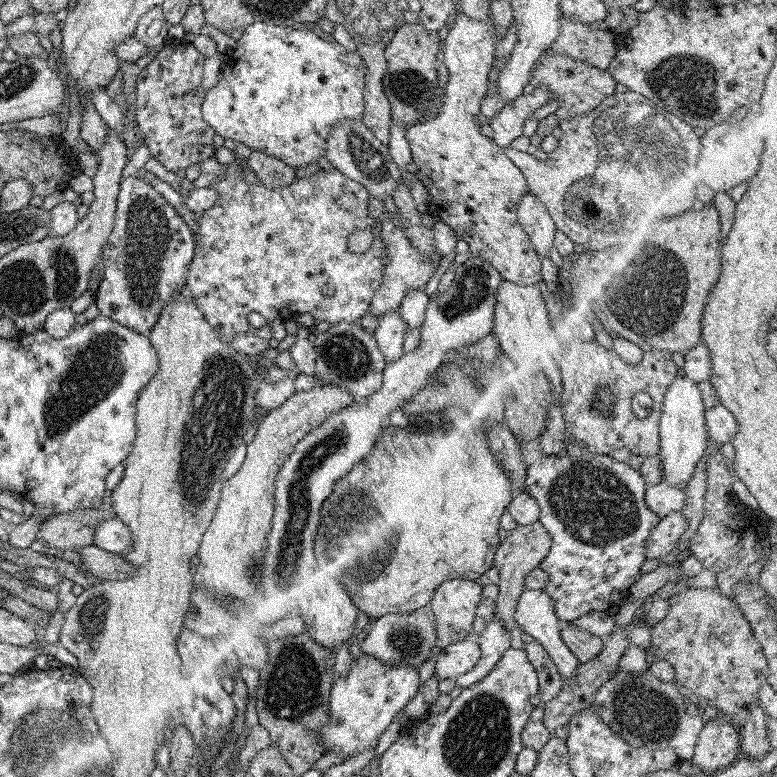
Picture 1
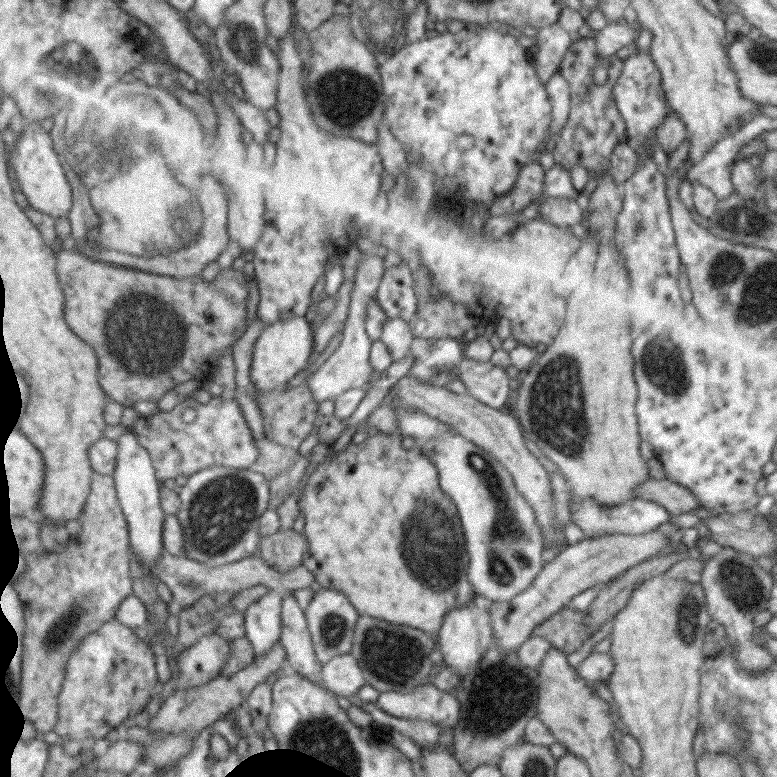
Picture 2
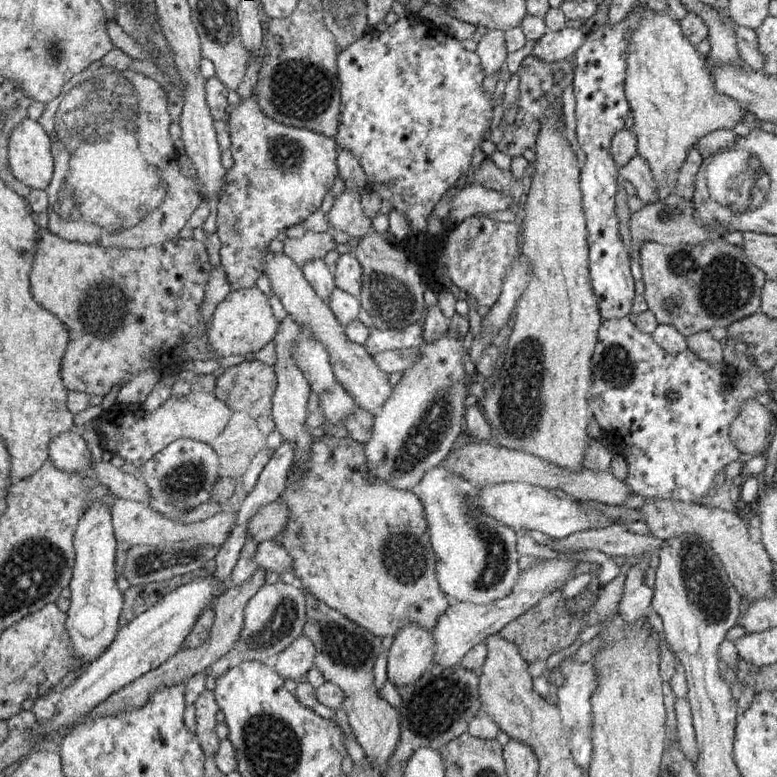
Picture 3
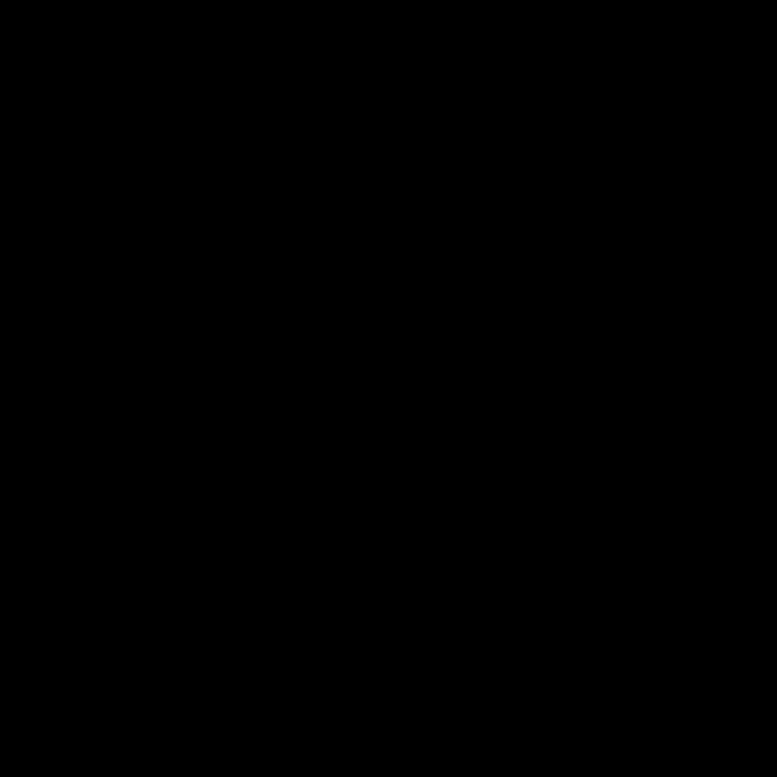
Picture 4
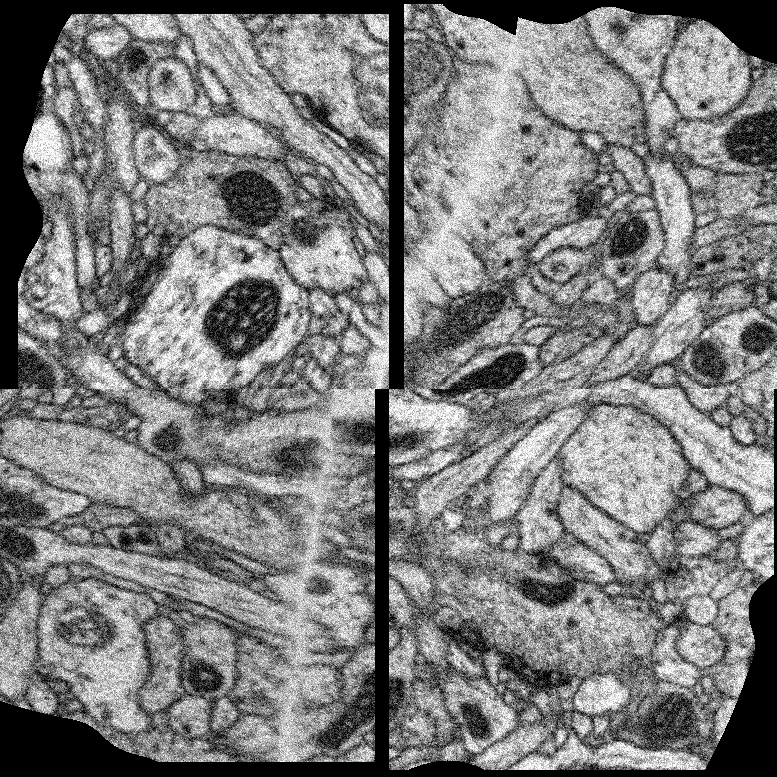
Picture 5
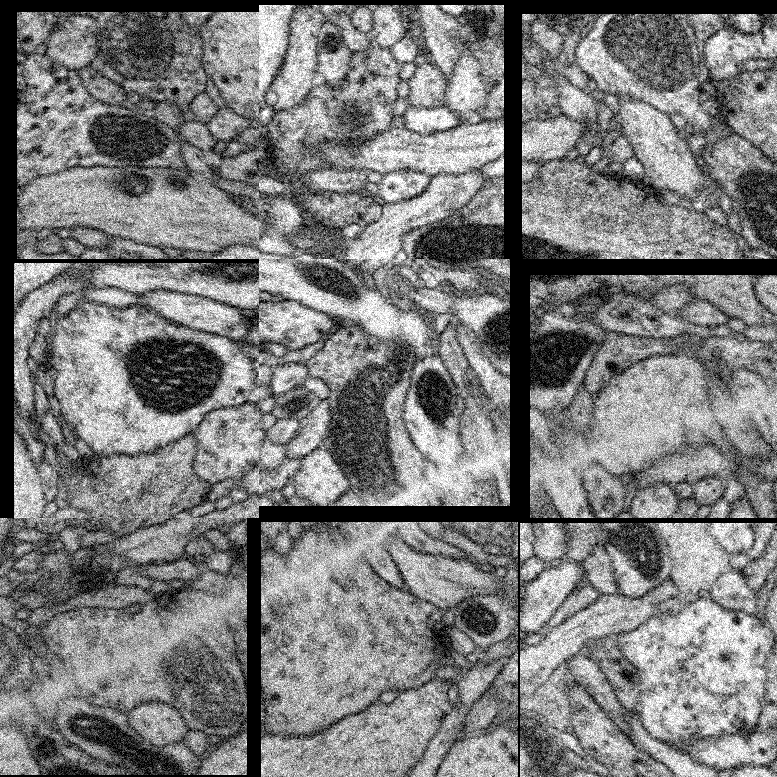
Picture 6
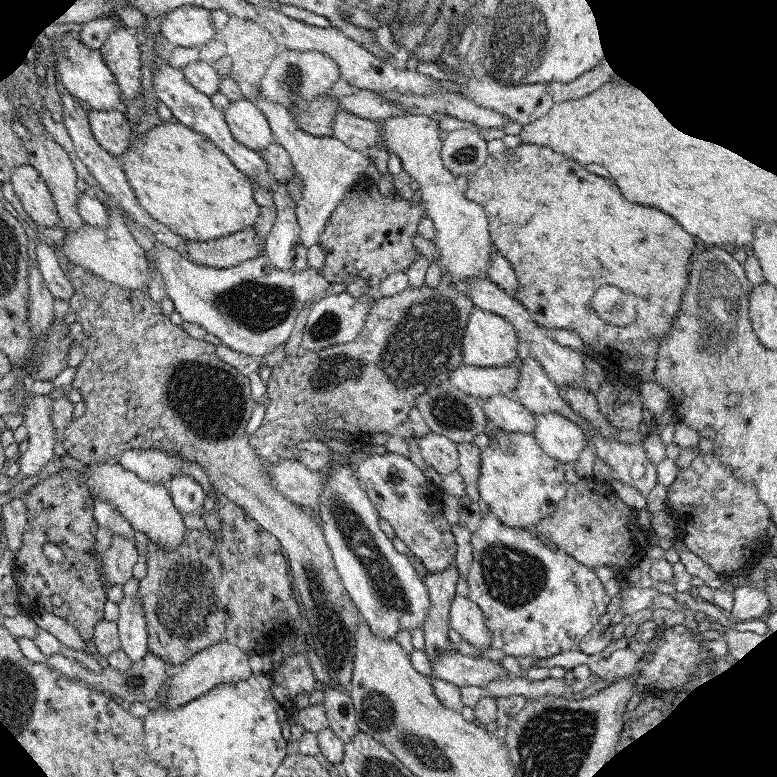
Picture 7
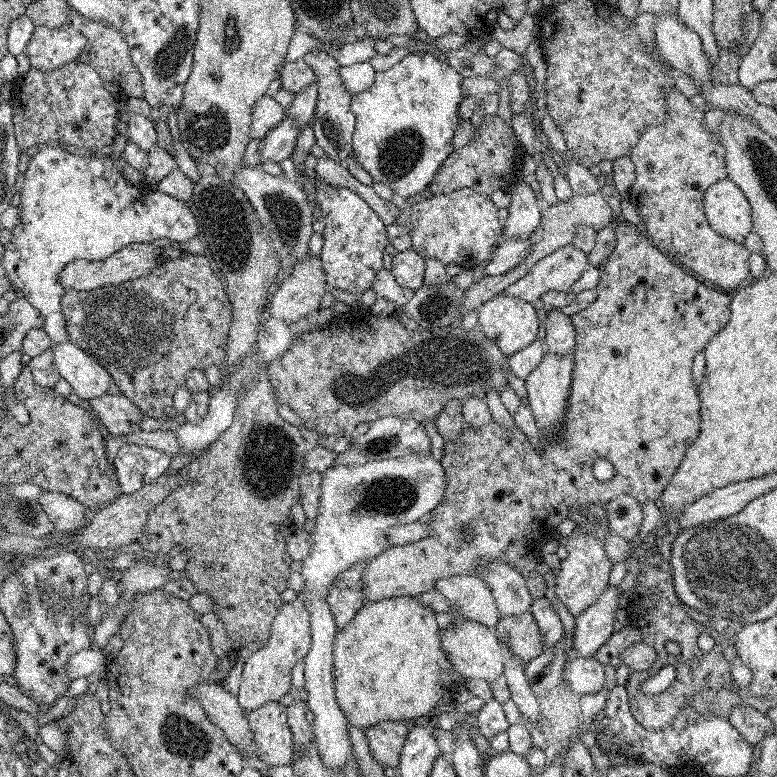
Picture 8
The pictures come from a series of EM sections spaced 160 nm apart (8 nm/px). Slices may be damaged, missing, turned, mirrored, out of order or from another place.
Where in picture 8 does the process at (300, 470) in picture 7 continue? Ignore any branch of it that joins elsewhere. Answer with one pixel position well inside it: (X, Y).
(302, 291)

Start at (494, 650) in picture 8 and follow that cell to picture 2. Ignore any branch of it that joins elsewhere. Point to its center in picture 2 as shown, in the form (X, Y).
(342, 676)

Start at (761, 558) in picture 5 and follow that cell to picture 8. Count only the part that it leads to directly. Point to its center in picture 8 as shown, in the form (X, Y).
(417, 758)

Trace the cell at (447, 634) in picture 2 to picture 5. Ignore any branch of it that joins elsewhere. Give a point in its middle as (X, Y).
(715, 508)

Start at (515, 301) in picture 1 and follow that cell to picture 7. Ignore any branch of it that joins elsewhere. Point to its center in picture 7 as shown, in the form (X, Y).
(489, 339)

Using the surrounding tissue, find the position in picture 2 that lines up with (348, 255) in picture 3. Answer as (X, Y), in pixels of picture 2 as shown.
(399, 270)

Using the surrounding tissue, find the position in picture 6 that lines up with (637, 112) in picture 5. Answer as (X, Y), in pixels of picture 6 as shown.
(432, 733)

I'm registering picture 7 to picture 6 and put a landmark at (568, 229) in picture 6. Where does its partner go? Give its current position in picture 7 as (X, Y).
(130, 377)

